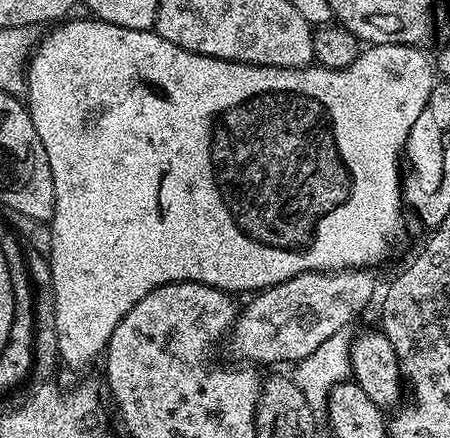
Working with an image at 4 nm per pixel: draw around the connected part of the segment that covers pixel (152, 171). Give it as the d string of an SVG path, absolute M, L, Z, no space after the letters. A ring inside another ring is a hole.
M83 16L83 17L84 17L84 18L80 18L80 19L78 19L78 20L77 20L77 22L72 22L72 21L73 21L73 20L64 20L64 21L61 21L61 22L60 22L60 23L59 23L59 25L57 25L57 26L56 26L56 27L55 27L55 29L53 29L53 30L56 30L56 29L57 29L57 30L56 30L56 31L54 31L54 32L53 32L53 34L48 34L48 35L46 35L46 36L45 36L45 38L44 38L44 35L43 35L43 37L41 37L41 38L40 38L40 39L39 39L39 41L37 41L37 43L36 43L36 45L35 45L35 47L34 47L34 49L33 49L33 51L32 51L32 53L31 53L31 55L30 55L30 57L29 57L29 59L28 59L28 64L27 64L27 67L26 67L26 105L27 105L27 108L28 108L28 114L29 114L29 116L31 116L31 118L32 118L32 119L33 119L33 120L34 120L34 128L38 128L38 140L42 140L42 148L46 148L46 160L50 160L50 172L51 172L51 173L52 173L52 179L53 179L53 180L54 180L54 212L53 212L53 213L52 213L52 217L51 217L51 219L50 219L50 227L51 227L51 226L52 226L52 251L50 251L50 252L49 252L49 251L47 251L47 254L46 254L46 257L47 257L47 260L48 260L48 262L49 262L49 267L50 267L50 269L52 269L52 287L51 287L51 290L52 290L52 292L53 292L53 300L54 300L54 316L55 316L55 317L56 317L56 318L57 318L57 334L58 334L58 348L59 348L59 349L60 349L60 359L59 359L59 361L60 361L60 362L61 362L61 363L63 363L63 365L64 365L64 366L65 366L65 364L66 364L66 365L68 365L68 366L69 366L69 368L70 368L70 369L72 369L72 370L84 370L84 369L86 369L86 368L87 368L87 366L88 366L88 365L90 365L90 364L91 364L91 362L92 362L92 361L94 361L94 360L95 360L95 358L96 358L96 357L97 357L97 358L96 358L96 361L97 361L97 359L99 359L99 358L100 358L100 357L101 357L101 355L103 355L103 354L104 354L104 353L105 353L105 351L107 351L107 349L108 349L108 341L109 341L109 340L110 340L110 336L111 336L111 335L112 335L112 333L113 333L113 332L114 332L114 328L118 328L118 324L119 324L119 323L120 323L120 321L121 321L121 320L122 320L122 316L126 316L126 312L130 312L130 308L134 308L134 304L138 304L138 300L142 300L142 296L146 296L146 295L147 295L147 294L148 294L148 293L149 293L149 292L151 292L151 290L152 290L152 289L154 289L154 287L156 287L156 286L165 286L165 285L166 285L166 284L170 284L170 283L171 283L171 282L201 282L201 283L202 283L202 284L206 284L206 285L207 285L207 286L213 286L213 287L214 287L214 288L218 288L218 289L219 289L219 290L225 290L225 291L226 291L226 292L227 292L227 294L231 294L231 295L233 295L233 296L241 296L241 295L240 295L240 294L248 294L248 293L249 293L249 294L248 294L248 295L251 295L251 294L252 294L252 293L253 293L253 292L259 292L259 291L261 291L261 290L268 290L268 289L270 289L270 288L271 288L271 286L277 286L277 285L278 285L278 284L282 284L282 283L283 283L283 282L285 282L285 281L286 281L286 280L290 280L290 279L291 279L291 278L293 278L293 277L294 277L294 276L298 276L298 275L299 275L299 274L305 274L305 273L306 273L306 272L318 272L318 271L319 271L319 270L322 270L322 271L325 271L325 272L335 272L335 271L337 271L337 270L363 270L363 269L365 269L365 268L372 268L372 267L375 267L375 265L374 265L374 264L375 264L375 262L380 262L380 261L382 261L382 260L383 260L383 258L384 258L384 257L386 257L386 256L387 256L387 254L388 254L388 249L390 249L390 248L391 248L391 246L392 246L392 241L394 241L394 240L395 240L395 238L396 238L396 237L398 237L398 236L399 236L399 234L400 234L400 233L402 233L402 232L403 232L403 230L404 230L404 214L403 214L403 212L402 212L402 211L400 211L400 206L401 206L401 207L402 207L402 155L403 155L403 154L404 154L404 153L405 153L405 150L406 150L406 147L407 147L407 145L408 145L408 133L409 133L409 132L410 132L410 128L414 128L414 120L418 120L418 112L422 112L422 108L426 108L426 100L430 100L430 92L431 92L431 91L432 91L432 88L433 88L433 85L434 85L434 79L432 79L432 74L433 74L433 75L434 75L434 62L433 62L433 59L432 59L432 58L431 58L431 57L429 57L429 55L428 55L428 58L427 58L427 56L426 56L426 55L424 55L424 54L423 54L423 52L422 52L422 51L423 51L423 49L421 49L421 47L420 47L420 46L403 46L403 45L402 45L402 44L382 44L382 45L381 45L381 46L374 46L374 45L369 45L369 46L368 46L368 47L367 47L367 48L364 48L364 49L361 49L361 52L360 52L360 55L359 55L359 56L357 56L357 57L356 57L356 59L355 59L355 60L354 60L354 64L350 64L350 65L349 65L349 66L347 66L347 67L346 67L346 68L338 68L338 69L337 69L337 70L331 70L331 69L330 69L330 68L326 68L326 67L325 67L325 66L321 66L321 65L319 65L319 64L313 64L313 65L310 65L310 66L304 66L304 67L302 67L302 68L301 68L301 70L299 70L299 69L298 69L298 68L278 68L278 67L277 67L277 66L255 66L255 65L254 65L254 64L242 64L242 63L241 63L241 62L231 62L231 61L230 61L230 60L222 60L222 59L221 59L221 58L211 58L211 57L210 57L210 56L202 56L202 55L201 55L201 54L195 54L195 53L194 53L194 52L190 52L190 51L189 51L189 50L187 50L187 49L186 49L186 48L178 48L178 47L177 47L177 46L175 46L175 45L174 45L174 44L170 44L170 40L166 40L166 39L165 39L165 38L163 38L163 37L162 37L162 36L161 36L161 35L160 35L160 34L157 34L157 33L156 33L156 31L155 31L155 29L151 29L151 30L135 30L135 29L134 29L134 28L122 28L122 27L121 27L121 26L119 26L119 25L118 25L118 24L110 24L110 23L109 23L109 22L101 22L101 21L99 21L99 20L97 20L97 19L95 19L95 18L93 18L93 17L91 17L91 16Z

